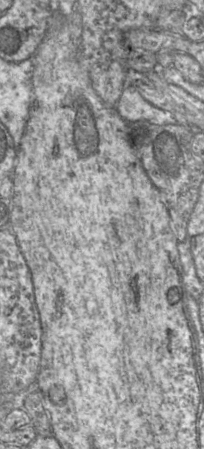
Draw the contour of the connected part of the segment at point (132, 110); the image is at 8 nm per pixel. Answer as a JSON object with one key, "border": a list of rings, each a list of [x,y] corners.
{"border":[[[126,85],[115,108],[127,122],[148,121],[156,125],[176,124],[175,117],[145,100],[133,85]]]}

